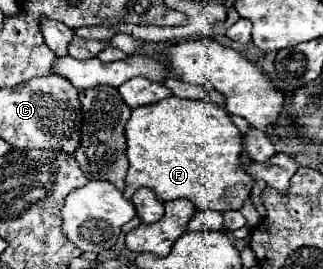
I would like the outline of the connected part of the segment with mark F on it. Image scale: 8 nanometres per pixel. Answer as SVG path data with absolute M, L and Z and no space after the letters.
M177 96L165 98L155 104L139 106L131 112L131 118L125 126L125 138L127 138L127 182L125 182L125 198L131 201L135 190L139 188L151 188L155 196L161 202L187 198L191 200L197 210L239 210L247 194L251 192L255 180L247 176L239 164L241 164L241 132L237 126L229 120L229 114L205 100L183 100Z

